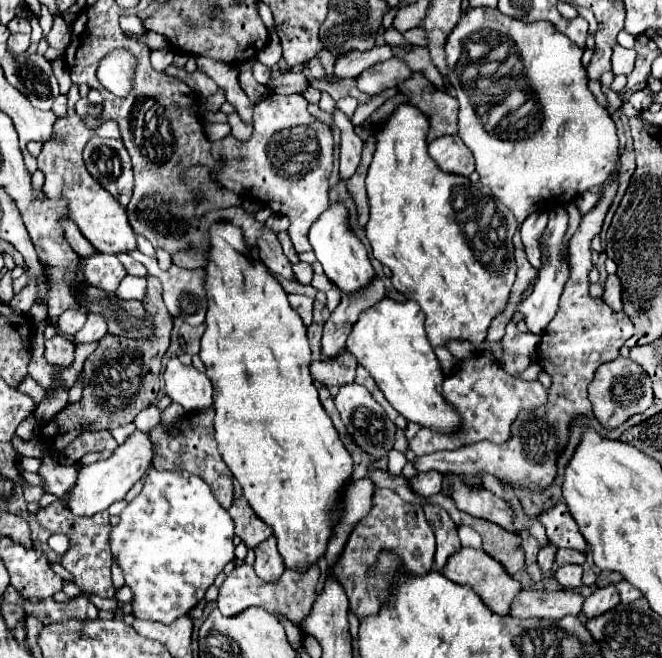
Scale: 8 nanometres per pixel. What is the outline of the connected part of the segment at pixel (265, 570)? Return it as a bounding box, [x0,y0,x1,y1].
[253,538,285,582]

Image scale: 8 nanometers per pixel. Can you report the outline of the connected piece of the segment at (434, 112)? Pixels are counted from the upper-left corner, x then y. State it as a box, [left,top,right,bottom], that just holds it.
[397,72,457,142]

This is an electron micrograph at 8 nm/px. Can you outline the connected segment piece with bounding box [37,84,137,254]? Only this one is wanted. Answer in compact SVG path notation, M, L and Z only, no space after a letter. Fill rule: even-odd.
M73 84L69 90L69 116L59 118L55 124L55 134L61 140L51 140L43 144L43 150L37 158L39 170L45 172L45 186L43 190L51 198L61 198L65 196L69 200L69 212L73 222L81 228L83 236L103 254L121 254L121 252L131 252L137 248L135 232L129 226L127 212L91 174L87 172L83 164L83 146L89 142L89 138L95 135L102 135L103 138L120 138L119 127L115 122L105 122L99 127L99 130L89 130L83 120L73 112L73 102L80 99L79 87Z

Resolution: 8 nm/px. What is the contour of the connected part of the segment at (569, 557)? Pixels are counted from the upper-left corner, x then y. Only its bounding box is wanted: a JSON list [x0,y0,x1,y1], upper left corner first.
[557,548,585,566]

